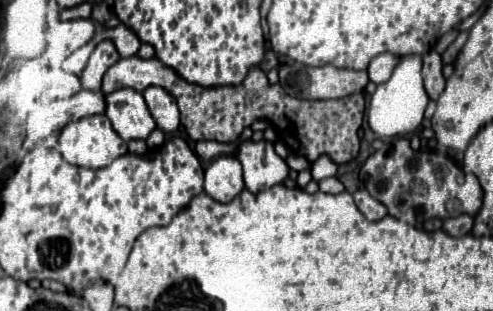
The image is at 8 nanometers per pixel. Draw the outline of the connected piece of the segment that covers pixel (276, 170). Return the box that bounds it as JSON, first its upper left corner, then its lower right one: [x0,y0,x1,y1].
[236,139,290,193]

